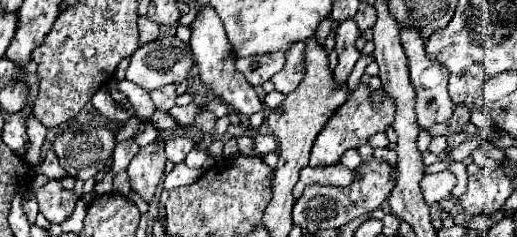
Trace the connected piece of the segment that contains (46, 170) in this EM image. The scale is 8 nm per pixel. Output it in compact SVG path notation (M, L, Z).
M52 149L46 153L42 165L36 171L42 173L42 175L46 175L48 179L58 179L58 177L66 175L66 171L62 171L62 167L60 167L60 163L58 163L58 159L56 159L56 155L54 155Z

